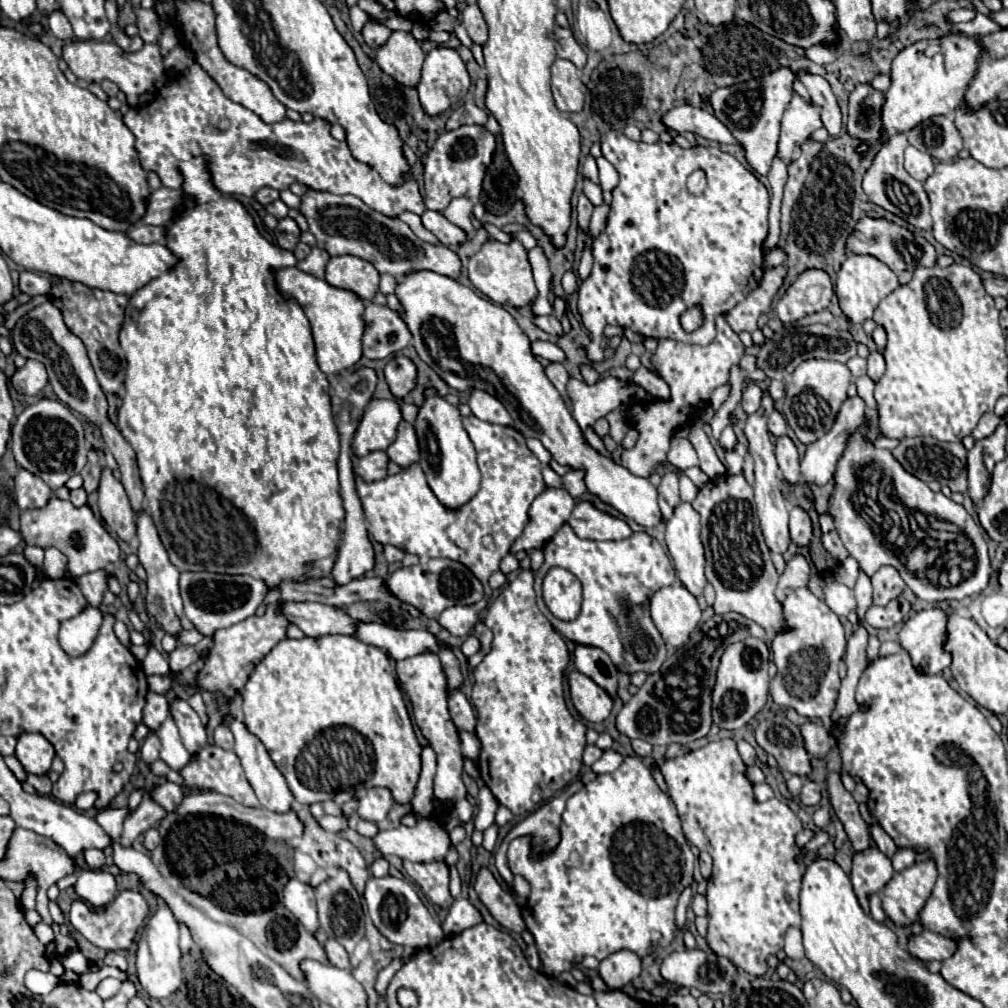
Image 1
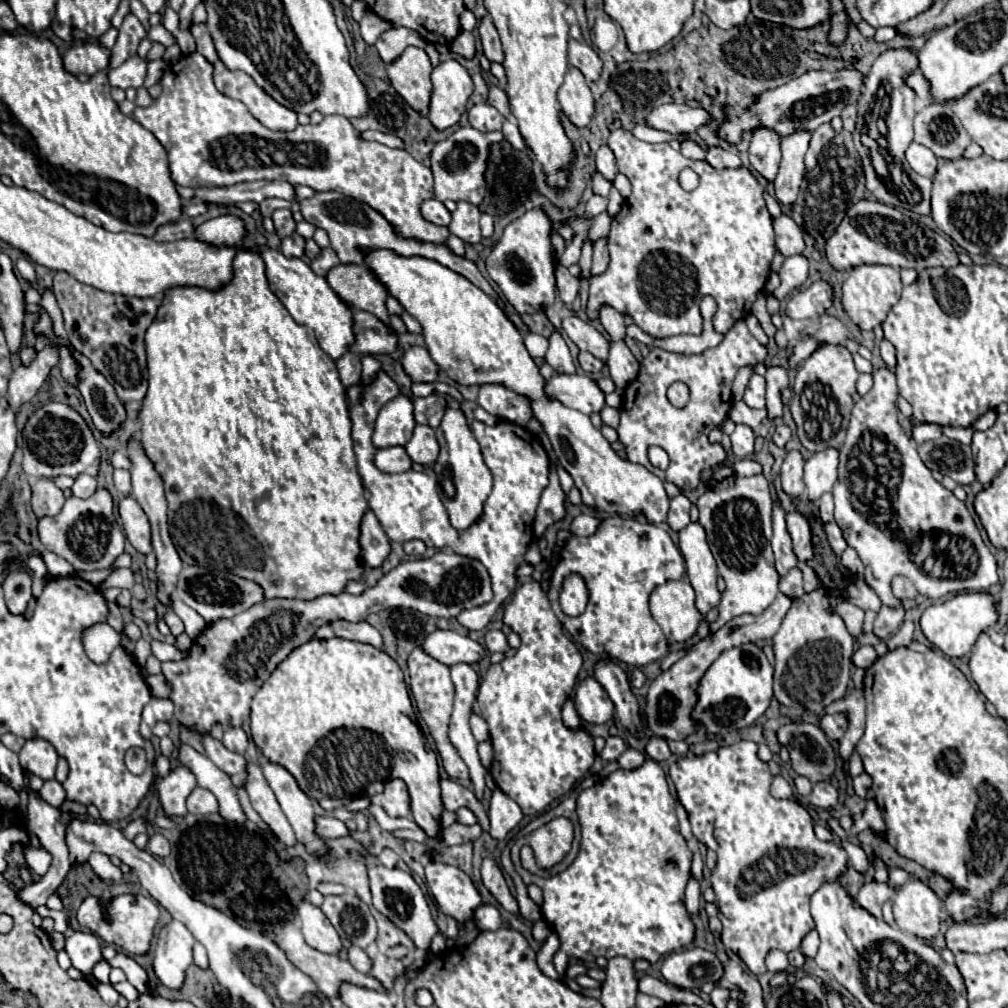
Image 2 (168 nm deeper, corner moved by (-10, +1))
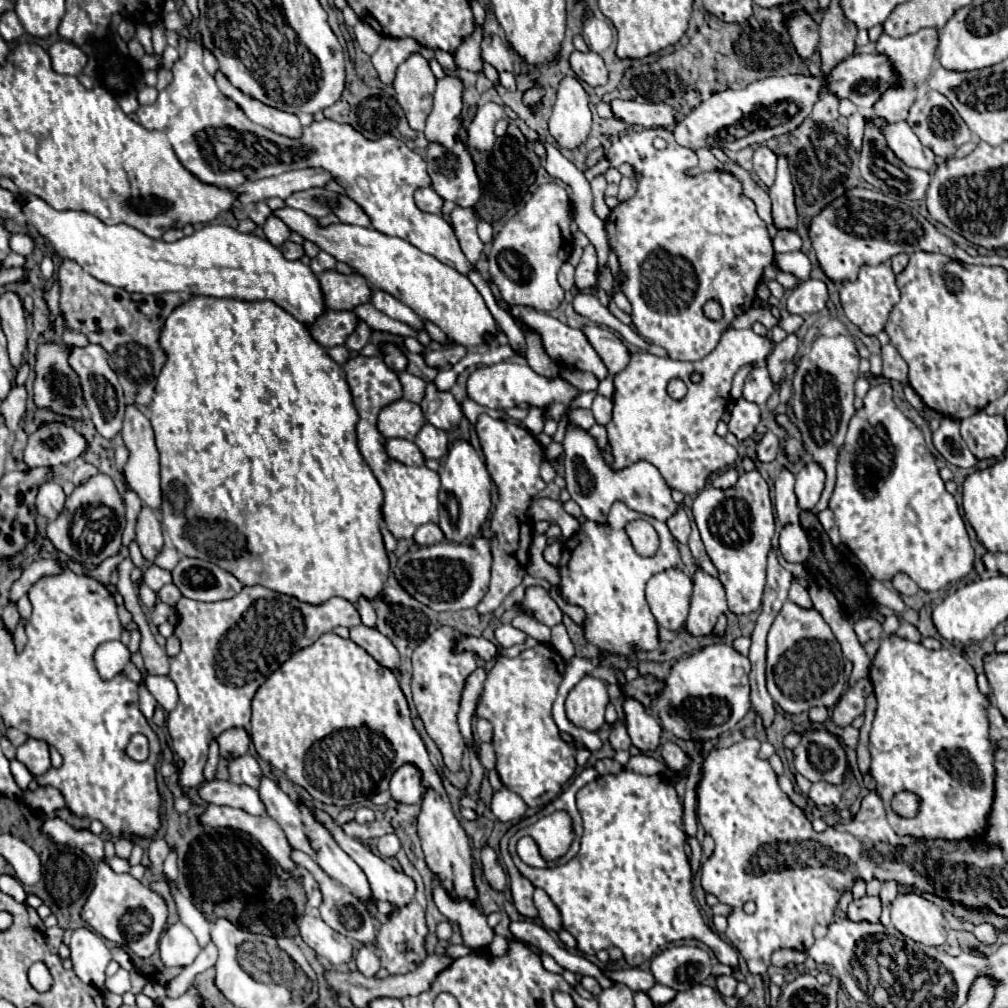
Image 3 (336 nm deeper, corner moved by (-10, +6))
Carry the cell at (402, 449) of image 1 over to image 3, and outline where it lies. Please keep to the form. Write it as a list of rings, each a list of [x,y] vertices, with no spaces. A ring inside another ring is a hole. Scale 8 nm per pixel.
[[[424,425],[420,433],[416,435],[414,443],[422,451],[426,459],[442,459],[448,451],[448,435],[442,429],[436,429],[434,425]]]

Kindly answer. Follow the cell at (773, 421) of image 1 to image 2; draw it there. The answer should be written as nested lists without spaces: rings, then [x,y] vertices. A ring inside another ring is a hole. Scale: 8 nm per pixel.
[[[778,422],[778,424],[776,424],[776,428],[774,428],[774,436],[772,436],[774,444],[776,444],[776,446],[780,446],[780,448],[784,448],[784,444],[790,440],[790,436],[792,436],[790,428],[788,428],[788,426],[784,426],[782,422]]]

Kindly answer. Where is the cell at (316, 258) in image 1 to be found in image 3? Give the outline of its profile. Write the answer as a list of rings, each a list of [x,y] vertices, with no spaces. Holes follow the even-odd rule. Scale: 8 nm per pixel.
[[[320,251],[320,253],[318,253],[314,259],[312,259],[310,267],[312,267],[312,271],[314,271],[316,275],[320,275],[322,271],[334,269],[334,267],[336,267],[336,259],[334,259],[330,253],[326,253],[326,251]]]

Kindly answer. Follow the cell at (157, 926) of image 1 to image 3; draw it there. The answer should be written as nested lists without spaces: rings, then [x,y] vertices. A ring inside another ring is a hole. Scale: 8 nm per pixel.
[[[180,921],[170,925],[160,937],[160,959],[166,967],[186,967],[200,951],[194,933]]]

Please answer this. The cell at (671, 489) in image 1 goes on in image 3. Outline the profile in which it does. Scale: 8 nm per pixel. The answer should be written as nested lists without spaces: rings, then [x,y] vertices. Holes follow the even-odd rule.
[[[682,505],[676,509],[676,513],[666,523],[668,523],[670,533],[674,535],[676,541],[680,541],[680,543],[686,543],[688,541],[688,535],[690,535],[690,519],[688,519],[688,515],[686,515],[686,511],[684,511]]]

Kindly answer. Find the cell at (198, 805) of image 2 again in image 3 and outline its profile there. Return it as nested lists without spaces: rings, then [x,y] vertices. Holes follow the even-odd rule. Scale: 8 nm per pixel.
[[[212,779],[198,787],[198,795],[208,805],[230,805],[240,807],[250,815],[266,815],[258,791],[248,785],[236,785],[232,781]]]

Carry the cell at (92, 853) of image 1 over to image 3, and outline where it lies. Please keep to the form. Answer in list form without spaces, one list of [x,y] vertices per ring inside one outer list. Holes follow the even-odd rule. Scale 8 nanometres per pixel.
[[[104,859],[96,861],[96,885],[82,907],[82,919],[108,941],[124,945],[138,957],[150,957],[158,949],[168,909],[164,899],[128,873],[114,873]]]

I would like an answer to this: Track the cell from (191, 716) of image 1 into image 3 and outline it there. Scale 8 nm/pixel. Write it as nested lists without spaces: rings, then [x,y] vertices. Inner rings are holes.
[[[246,753],[242,757],[236,757],[236,759],[230,759],[228,773],[230,773],[230,781],[232,783],[250,785],[254,789],[260,783],[260,777],[262,777],[260,765],[258,765],[258,761],[250,753]]]

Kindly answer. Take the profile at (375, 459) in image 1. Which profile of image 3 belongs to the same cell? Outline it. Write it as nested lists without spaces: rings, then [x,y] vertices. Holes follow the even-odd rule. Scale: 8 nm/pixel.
[[[388,439],[386,441],[386,453],[390,459],[404,463],[404,465],[424,465],[424,455],[408,439]]]

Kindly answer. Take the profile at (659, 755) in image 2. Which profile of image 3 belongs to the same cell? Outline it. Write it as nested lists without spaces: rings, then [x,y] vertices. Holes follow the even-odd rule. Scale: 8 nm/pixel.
[[[668,741],[668,743],[660,745],[660,753],[662,753],[666,765],[672,771],[676,771],[676,773],[682,773],[684,771],[684,767],[686,767],[686,753],[676,743]]]

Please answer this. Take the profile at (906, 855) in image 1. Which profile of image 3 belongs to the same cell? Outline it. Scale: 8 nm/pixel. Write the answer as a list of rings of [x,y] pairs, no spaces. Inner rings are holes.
[[[884,881],[882,883],[882,891],[880,891],[882,903],[890,903],[896,895],[898,895],[898,885],[894,881]]]

